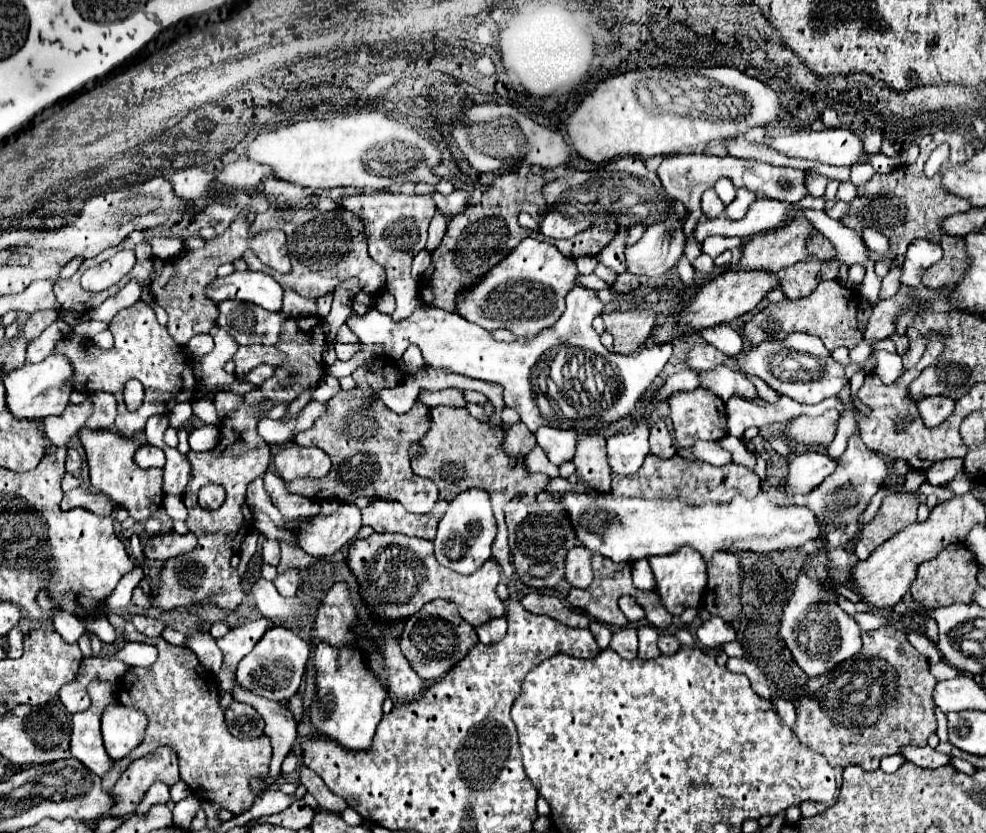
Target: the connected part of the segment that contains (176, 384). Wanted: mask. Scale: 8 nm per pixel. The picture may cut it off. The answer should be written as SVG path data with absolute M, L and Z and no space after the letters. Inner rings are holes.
M137 301L135 305L121 309L113 321L109 323L109 331L113 331L115 345L109 351L99 351L91 339L67 335L61 339L55 347L57 353L65 353L73 361L75 369L75 389L83 389L89 393L95 391L107 391L113 393L117 399L117 419L115 429L123 437L135 437L145 429L145 423L153 415L165 415L169 413L169 401L193 401L197 393L197 381L193 373L193 361L183 351L181 345L177 345L167 329L157 321L153 309L145 305L143 301ZM129 379L139 379L145 387L145 401L137 411L127 411L123 403L123 385Z

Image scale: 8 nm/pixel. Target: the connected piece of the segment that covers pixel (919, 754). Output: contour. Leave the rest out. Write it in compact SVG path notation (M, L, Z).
M909 745L909 747L903 747L901 755L907 757L907 761L911 761L911 763L915 763L919 767L933 769L933 767L949 765L949 757L939 753L939 751L935 751L935 749L931 749L931 747L915 747L915 745L911 747Z

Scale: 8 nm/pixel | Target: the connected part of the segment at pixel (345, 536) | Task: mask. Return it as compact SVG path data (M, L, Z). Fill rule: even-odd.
M345 503L333 517L315 515L309 525L297 529L297 545L315 557L327 557L343 545L353 543L361 529L361 509L355 503Z

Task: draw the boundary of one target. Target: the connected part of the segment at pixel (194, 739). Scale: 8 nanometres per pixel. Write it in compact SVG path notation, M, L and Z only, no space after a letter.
M131 623L125 625L123 633L127 641L157 645L159 657L151 667L129 667L129 673L119 681L119 701L123 705L133 705L145 711L149 725L145 731L145 739L135 749L135 753L129 753L129 757L115 761L113 769L105 773L105 789L111 789L117 783L119 775L127 769L127 765L133 759L151 753L155 747L171 745L179 757L181 779L191 787L193 793L203 793L203 799L215 801L235 815L251 809L257 795L249 791L249 779L259 775L263 777L269 769L269 737L263 735L251 741L241 741L227 731L225 715L219 709L219 691L215 675L197 661L191 649L173 647L161 637L145 637L137 633Z

